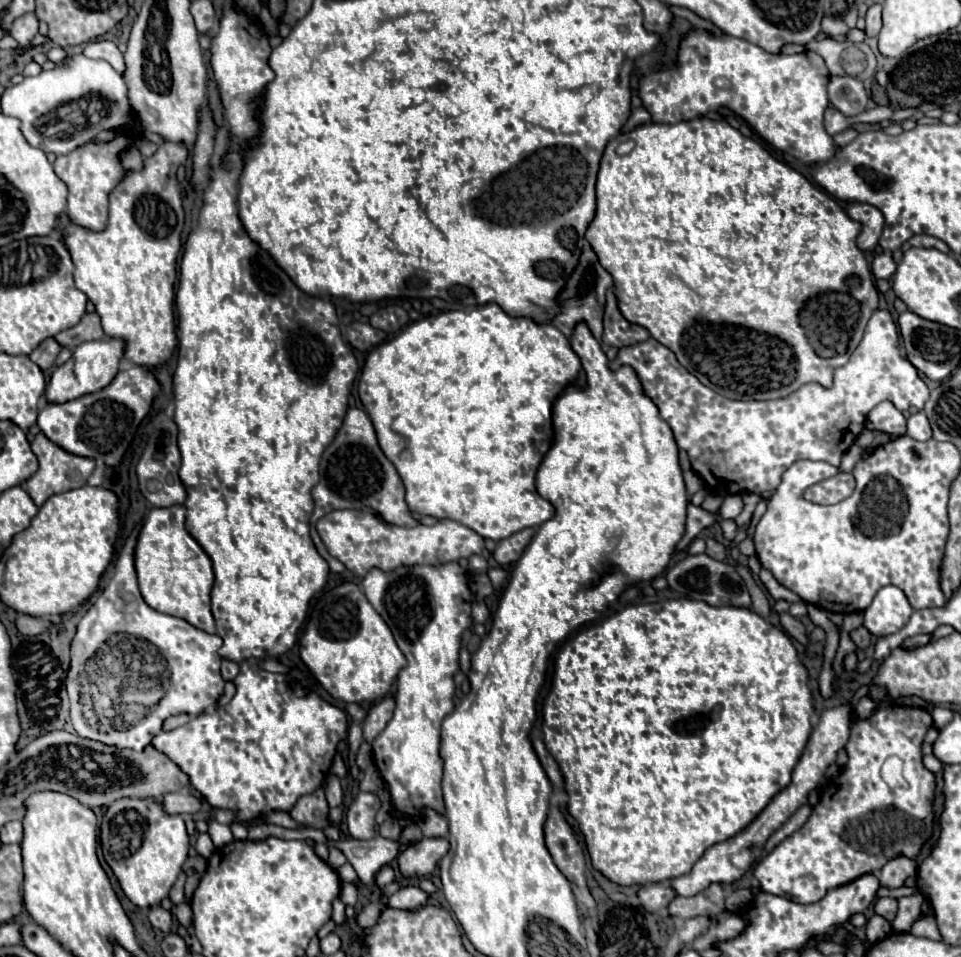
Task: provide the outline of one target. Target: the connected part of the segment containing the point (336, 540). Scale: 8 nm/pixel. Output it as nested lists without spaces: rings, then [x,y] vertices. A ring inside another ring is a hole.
[[[353,510],[329,512],[317,522],[317,532],[329,554],[359,578],[363,578],[371,568],[381,568],[387,572],[399,564],[445,564],[459,558],[469,558],[471,554],[481,554],[485,546],[483,536],[455,520],[441,520],[433,526],[421,524],[415,528],[401,528],[385,524],[373,514],[357,516]]]

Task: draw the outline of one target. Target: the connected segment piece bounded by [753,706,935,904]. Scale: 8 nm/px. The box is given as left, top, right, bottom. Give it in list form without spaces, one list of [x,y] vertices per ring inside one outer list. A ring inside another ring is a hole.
[[[881,706],[871,718],[857,720],[851,726],[849,742],[845,744],[845,750],[849,754],[847,768],[843,768],[843,772],[821,790],[821,798],[813,806],[813,814],[809,816],[809,820],[795,834],[777,844],[773,852],[769,852],[755,866],[753,874],[761,882],[761,888],[769,894],[785,896],[799,904],[813,904],[819,902],[827,894],[827,890],[837,888],[839,884],[847,884],[861,874],[881,870],[881,866],[897,854],[915,858],[921,846],[931,838],[931,830],[935,824],[931,810],[935,776],[925,770],[921,762],[921,742],[931,722],[933,718],[929,716],[929,712],[905,706]],[[889,756],[899,756],[905,762],[907,788],[889,788],[883,782],[881,766]]]

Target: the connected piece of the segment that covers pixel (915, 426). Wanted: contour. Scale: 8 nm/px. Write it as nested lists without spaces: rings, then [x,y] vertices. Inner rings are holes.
[[[915,412],[907,416],[907,436],[913,440],[929,440],[931,438],[931,426],[925,416],[925,412]]]

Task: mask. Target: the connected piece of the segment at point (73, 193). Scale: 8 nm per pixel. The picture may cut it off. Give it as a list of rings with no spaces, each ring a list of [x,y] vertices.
[[[121,128],[117,138],[107,144],[89,142],[55,160],[53,164],[55,174],[67,184],[67,190],[69,190],[67,216],[75,224],[91,228],[91,230],[99,230],[103,228],[103,224],[107,224],[107,196],[111,188],[115,188],[115,184],[119,184],[119,180],[123,178],[125,170],[119,164],[119,154],[125,150],[125,146],[127,146],[127,134]]]

